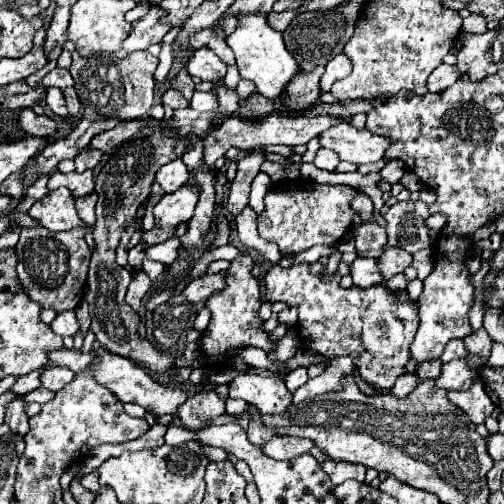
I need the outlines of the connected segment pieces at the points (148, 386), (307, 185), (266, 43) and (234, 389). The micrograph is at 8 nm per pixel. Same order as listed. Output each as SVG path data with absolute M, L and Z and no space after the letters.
M100 348L98 354L102 356L102 362L96 366L96 374L94 378L110 388L122 402L132 402L132 404L138 404L146 410L152 410L154 414L158 416L164 416L164 414L174 414L176 416L176 408L178 404L182 404L182 400L186 400L186 392L182 392L180 388L164 388L162 384L154 382L140 366L136 366L132 360L126 360L124 356L114 356L112 352L106 352L106 348Z
M290 182L274 186L264 198L264 212L258 214L258 232L266 242L278 244L284 254L298 254L316 244L336 246L352 230L356 212L350 202L356 190L346 184L314 184L314 182Z
M240 14L238 28L226 38L226 44L236 54L240 76L252 80L256 84L256 92L266 96L268 100L280 98L286 90L286 84L290 84L290 80L300 72L300 66L284 46L282 34L266 24L266 14Z
M240 374L230 384L230 398L246 400L262 414L282 414L292 402L292 392L282 378Z

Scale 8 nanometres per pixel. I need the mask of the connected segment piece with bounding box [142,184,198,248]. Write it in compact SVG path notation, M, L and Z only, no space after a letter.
M182 186L174 194L166 194L156 206L154 206L154 218L156 218L156 230L144 232L142 240L146 242L146 248L158 242L164 242L174 236L174 228L190 220L194 216L194 206L198 202L198 190L194 186Z

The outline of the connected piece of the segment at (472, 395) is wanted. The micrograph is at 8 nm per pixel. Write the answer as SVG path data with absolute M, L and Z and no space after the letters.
M476 380L474 386L470 390L466 390L466 392L460 392L460 390L458 392L450 392L448 398L458 408L462 408L470 416L470 420L474 424L482 424L492 414L492 410L494 410L494 404L488 398L482 380Z

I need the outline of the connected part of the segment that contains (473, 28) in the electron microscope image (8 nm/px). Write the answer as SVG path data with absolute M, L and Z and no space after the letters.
M470 14L464 24L462 30L468 30L468 32L474 32L474 34L484 34L488 28L486 28L486 18L482 14Z

